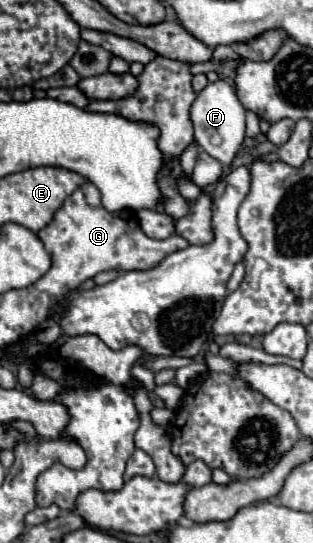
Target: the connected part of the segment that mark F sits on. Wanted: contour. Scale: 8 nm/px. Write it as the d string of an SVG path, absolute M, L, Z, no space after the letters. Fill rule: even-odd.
M224 80L208 84L194 100L190 116L194 122L194 138L198 146L204 148L216 160L220 160L224 166L230 166L234 154L238 152L244 140L244 130L246 130L246 110L238 102L234 88Z

